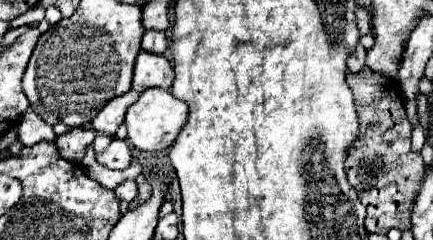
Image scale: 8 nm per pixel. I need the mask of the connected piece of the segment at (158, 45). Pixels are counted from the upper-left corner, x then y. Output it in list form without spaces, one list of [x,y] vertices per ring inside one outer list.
[[[145,31],[141,47],[151,53],[165,53],[167,49],[167,35],[165,31]]]

